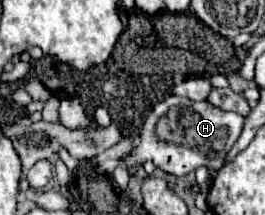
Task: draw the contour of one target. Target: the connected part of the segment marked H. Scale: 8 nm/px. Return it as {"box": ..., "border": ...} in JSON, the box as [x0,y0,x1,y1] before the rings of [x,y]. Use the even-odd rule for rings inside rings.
{"box":[122,94,244,176],"border":[[[172,94],[150,110],[140,130],[140,142],[128,154],[124,154],[122,160],[130,176],[134,176],[138,166],[146,164],[148,160],[172,176],[186,176],[186,172],[192,172],[198,166],[220,168],[228,150],[238,140],[242,124],[244,118],[236,112],[226,112],[210,102],[194,102]]]}

